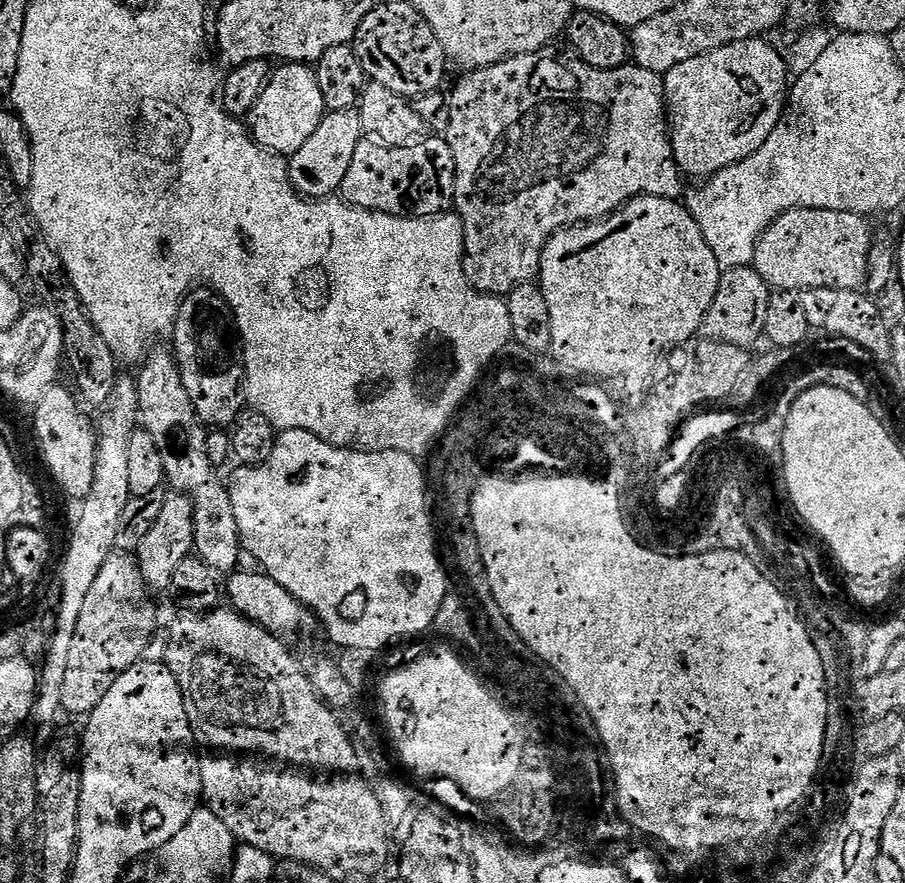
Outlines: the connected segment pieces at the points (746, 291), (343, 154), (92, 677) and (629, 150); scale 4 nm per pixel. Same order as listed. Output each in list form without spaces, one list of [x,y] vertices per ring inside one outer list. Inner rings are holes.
[[[749,266],[747,268],[726,268],[720,273],[720,281],[718,282],[718,294],[714,294],[714,302],[710,302],[710,310],[705,316],[702,325],[703,339],[712,340],[715,344],[726,344],[735,346],[737,349],[744,350],[747,344],[758,341],[764,335],[764,327],[766,326],[766,306],[770,306],[770,298],[772,292],[770,285],[762,278],[762,274],[758,274],[755,268]]]
[[[356,108],[325,111],[322,122],[318,122],[318,130],[314,130],[314,134],[310,134],[306,143],[288,160],[288,177],[297,192],[305,198],[328,198],[339,193],[346,170],[350,170],[354,150],[358,150],[363,139],[362,118]]]
[[[115,551],[106,558],[106,562],[102,562],[98,578],[94,578],[86,593],[82,615],[78,617],[78,627],[74,630],[74,643],[70,645],[60,703],[65,713],[87,717],[98,702],[106,698],[116,679],[130,670],[130,666],[145,659],[144,651],[156,632],[156,604],[151,598],[135,555]]]
[[[549,46],[539,52],[531,52],[530,54],[518,54],[506,58],[497,64],[484,64],[483,66],[473,67],[469,76],[464,76],[456,84],[456,89],[448,96],[448,133],[446,139],[450,146],[450,154],[454,154],[454,162],[456,163],[456,198],[454,201],[454,211],[460,217],[462,226],[464,227],[464,273],[468,281],[476,287],[479,292],[485,292],[491,296],[507,297],[508,293],[513,292],[520,284],[527,284],[535,281],[540,274],[540,259],[544,253],[544,247],[548,244],[548,239],[554,233],[560,231],[561,228],[567,228],[577,222],[588,222],[593,219],[592,212],[600,212],[596,214],[611,214],[619,208],[624,207],[629,200],[636,199],[637,196],[661,196],[667,200],[680,200],[685,195],[686,183],[685,177],[682,175],[680,168],[676,164],[674,158],[674,150],[672,149],[672,138],[670,135],[670,125],[668,123],[668,113],[664,103],[664,77],[661,73],[651,72],[650,70],[642,70],[637,68],[635,63],[629,62],[623,68],[611,68],[610,70],[602,70],[588,64],[584,60],[575,60],[572,56],[563,56],[560,52],[555,52],[555,47]]]

